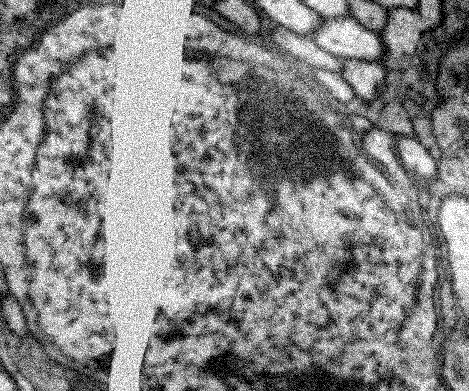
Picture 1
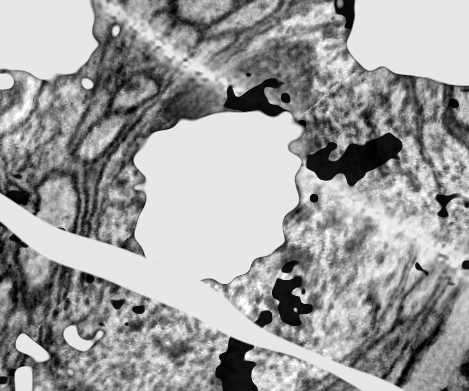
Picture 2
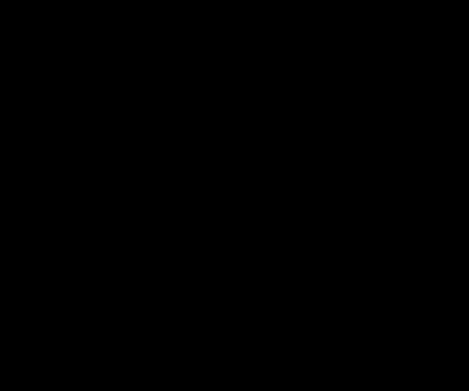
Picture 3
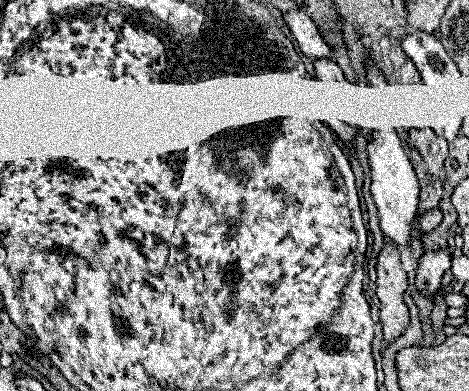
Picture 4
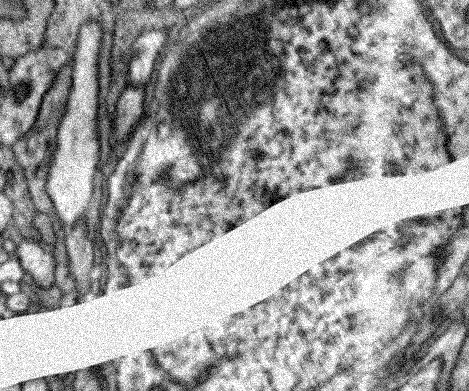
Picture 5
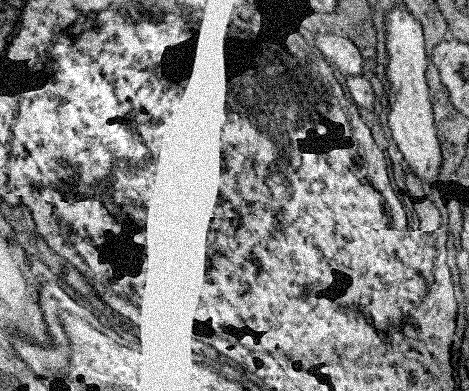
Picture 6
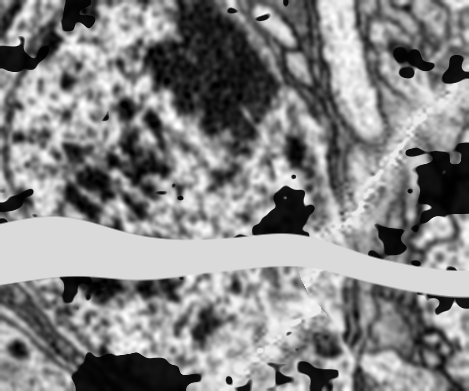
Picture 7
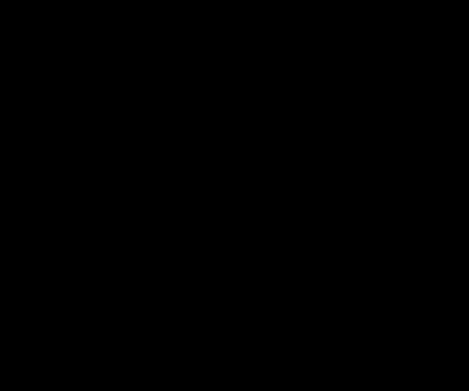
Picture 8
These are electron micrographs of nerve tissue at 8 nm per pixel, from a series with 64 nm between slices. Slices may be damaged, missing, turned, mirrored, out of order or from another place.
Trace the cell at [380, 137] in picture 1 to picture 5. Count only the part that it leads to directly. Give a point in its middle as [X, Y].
[146, 47]

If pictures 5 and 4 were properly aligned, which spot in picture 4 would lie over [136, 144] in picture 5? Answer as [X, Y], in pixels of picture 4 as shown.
[323, 133]

